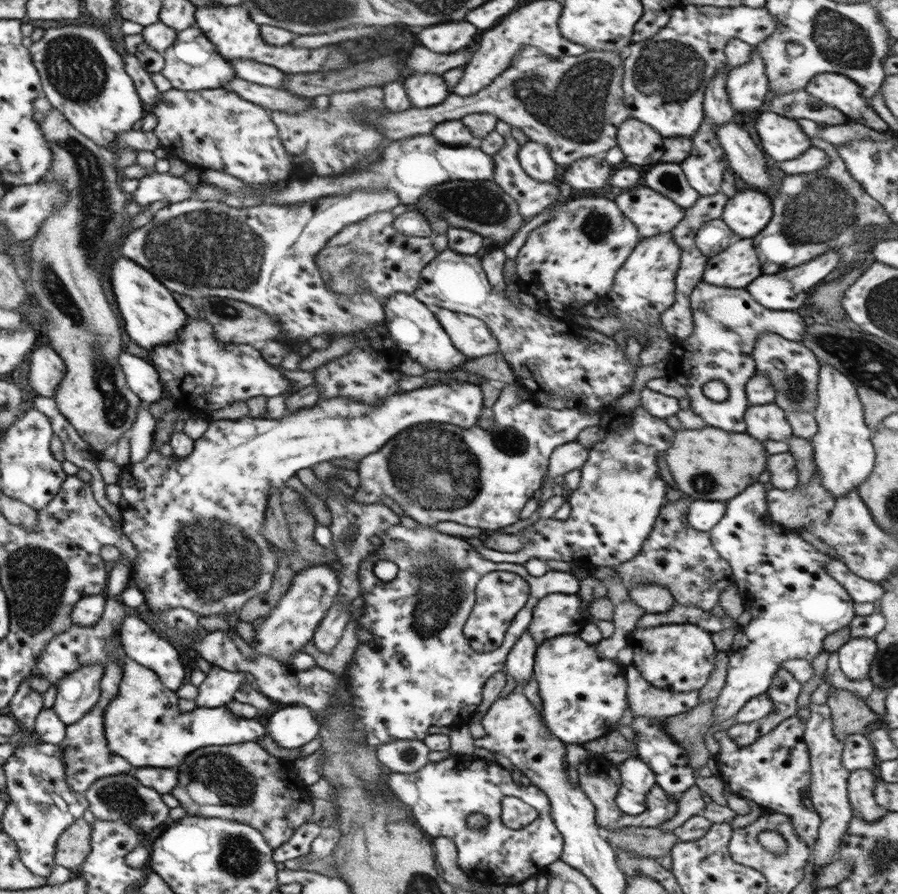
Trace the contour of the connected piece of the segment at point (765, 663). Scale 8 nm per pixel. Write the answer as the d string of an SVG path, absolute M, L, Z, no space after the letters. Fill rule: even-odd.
M757 482L750 484L747 488L744 488L740 494L737 494L737 497L731 498L726 502L723 516L718 520L718 523L707 532L714 550L717 551L717 554L723 560L728 562L730 571L735 579L734 585L738 591L738 596L741 598L744 608L751 615L751 619L748 624L737 627L736 633L730 643L730 647L727 650L728 655L725 680L721 690L719 691L719 695L715 698L715 710L713 710L712 726L719 725L719 723L724 720L733 717L741 709L741 707L743 707L743 704L747 703L747 700L758 696L759 694L765 693L766 688L772 680L773 674L775 674L776 670L780 668L780 662L787 659L811 661L815 655L823 651L821 647L821 641L823 638L825 638L828 634L831 634L831 632L835 632L835 630L839 630L839 628L847 626L855 615L853 612L854 602L850 599L847 591L836 580L833 580L833 577L824 569L824 564L832 558L828 554L819 552L819 550L817 550L813 545L806 543L799 535L795 534L795 532L791 532L788 529L781 527L780 524L771 521L768 518L765 492L766 490L763 488L763 485Z

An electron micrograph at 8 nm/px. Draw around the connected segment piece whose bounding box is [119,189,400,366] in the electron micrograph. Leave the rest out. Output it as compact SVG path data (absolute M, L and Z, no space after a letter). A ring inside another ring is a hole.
M353 189L352 193L347 193L346 195L329 195L319 198L314 198L312 201L303 203L301 205L276 205L267 203L261 203L260 205L255 205L251 207L241 207L234 208L221 203L221 201L198 201L195 199L182 200L181 202L175 202L173 204L168 204L163 208L157 210L152 216L150 222L147 222L145 226L133 230L129 235L125 236L125 242L121 244L121 254L125 256L128 260L135 262L138 266L143 267L145 270L149 270L153 278L157 280L164 288L171 292L176 292L178 294L188 296L194 302L197 302L199 298L207 297L218 297L220 300L224 301L239 301L248 304L249 306L254 306L257 310L268 314L269 316L274 316L280 322L280 333L265 341L265 344L261 346L259 350L260 356L269 365L279 365L283 360L283 357L289 354L291 351L299 351L302 356L305 355L303 349L306 349L307 341L311 336L317 336L317 334L326 334L331 338L331 334L347 334L348 332L357 332L358 330L367 330L372 326L372 324L382 324L384 322L384 310L382 307L383 300L369 296L369 294L353 294L350 296L337 296L333 292L329 292L325 284L320 278L318 268L314 264L314 256L319 253L319 250L329 242L329 238L335 236L339 230L355 224L363 220L371 214L377 214L381 211L391 211L393 206L399 204L399 199L397 195L392 193L391 189L379 189L373 192L371 189Z

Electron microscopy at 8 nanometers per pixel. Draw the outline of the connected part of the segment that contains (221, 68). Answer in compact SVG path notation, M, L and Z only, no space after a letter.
M195 26L177 32L173 44L161 55L164 58L164 65L160 73L170 82L173 89L194 91L223 88L223 86L228 88L228 82L236 77L233 67L220 54L217 54L213 44Z

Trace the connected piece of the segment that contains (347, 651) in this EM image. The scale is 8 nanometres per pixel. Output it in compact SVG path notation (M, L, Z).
M355 620L349 621L343 626L341 636L327 658L323 653L318 652L312 640L304 644L300 651L312 656L317 667L325 669L339 677L345 673L344 669L350 663L352 654L358 643L355 628Z

